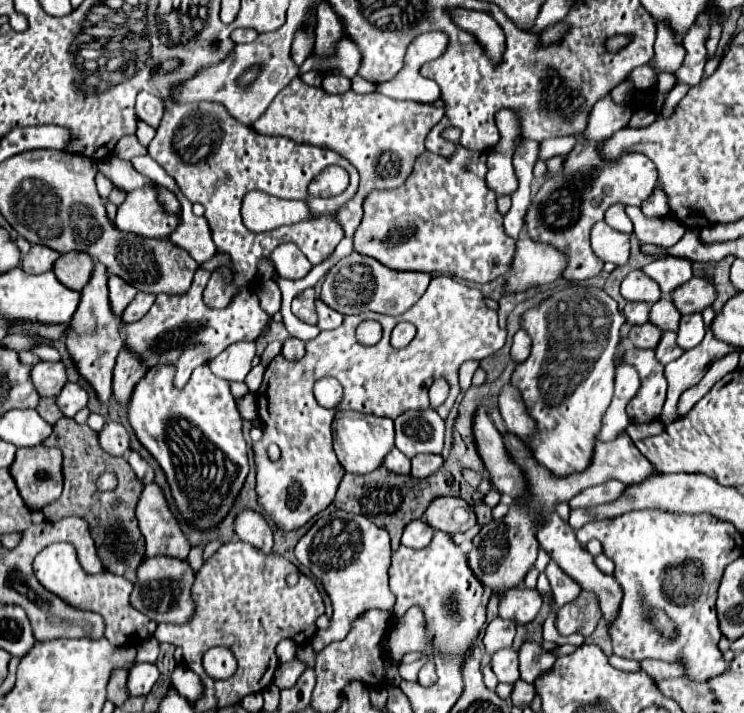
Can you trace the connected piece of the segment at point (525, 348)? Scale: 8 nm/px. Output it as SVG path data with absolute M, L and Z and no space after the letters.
M520 329L516 335L514 335L514 343L512 343L512 359L516 363L524 361L526 355L530 355L530 337Z

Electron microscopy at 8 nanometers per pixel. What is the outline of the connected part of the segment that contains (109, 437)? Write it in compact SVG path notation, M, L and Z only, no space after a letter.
M108 421L102 427L102 431L98 431L98 443L102 445L102 451L118 457L118 455L126 455L128 453L130 435L120 423Z

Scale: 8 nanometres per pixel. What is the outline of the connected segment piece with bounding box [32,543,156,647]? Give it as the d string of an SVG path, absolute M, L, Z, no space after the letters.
M54 543L40 551L32 563L34 575L40 581L42 587L46 587L50 593L58 595L62 601L68 601L70 607L74 609L84 609L84 611L94 611L100 613L104 619L104 637L114 645L114 647L128 647L128 645L140 645L146 637L150 639L156 631L156 623L150 621L150 617L138 613L128 597L132 591L132 583L126 581L124 577L112 575L108 571L98 573L98 575L88 575L82 571L78 565L74 547L70 543Z

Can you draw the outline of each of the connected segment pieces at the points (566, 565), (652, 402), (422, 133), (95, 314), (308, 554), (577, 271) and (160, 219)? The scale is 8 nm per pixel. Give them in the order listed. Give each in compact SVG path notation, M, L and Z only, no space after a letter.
M552 513L550 519L544 523L544 527L538 531L538 543L540 547L552 557L552 561L558 563L558 567L568 575L572 577L584 591L592 591L598 599L600 599L600 609L604 613L604 619L610 621L614 619L616 611L618 611L618 605L620 605L620 599L622 599L622 589L620 585L616 583L616 579L612 575L604 575L592 561L592 555L582 547L582 543L576 539L574 535L574 529L564 523L558 513Z
M628 349L622 357L622 363L632 365L640 381L646 385L646 395L636 395L628 403L628 415L636 415L636 423L646 421L646 409L650 411L648 419L656 421L662 413L662 405L666 401L666 377L664 377L664 367L658 365L654 359L652 349Z
M300 77L290 81L270 103L266 113L252 125L260 135L278 135L278 137L288 137L296 143L310 143L318 147L332 149L346 157L360 173L360 187L358 193L342 205L342 209L336 211L336 221L340 223L344 237L352 237L356 227L360 225L362 219L362 201L372 189L394 189L400 187L406 177L412 171L412 165L418 155L422 155L424 149L424 139L428 131L444 117L442 107L432 107L432 105L418 105L414 101L394 101L390 97L384 97L380 93L368 93L368 95L358 95L358 93L342 93L342 95L326 95L322 87L310 87L306 85Z
M94 261L94 273L88 285L82 289L80 305L70 321L70 329L66 331L66 347L78 369L78 373L90 383L100 403L106 403L112 397L112 369L116 357L124 345L120 337L120 319L110 311L108 303L108 287L106 287L106 267L100 261Z
M334 511L330 515L322 515L310 531L298 541L296 559L300 565L310 569L310 573L322 581L334 613L330 619L330 627L318 631L310 645L314 651L322 651L326 645L334 641L342 641L350 631L350 623L368 609L390 611L394 605L394 595L388 589L388 567L390 567L390 537L384 529L376 527L362 515Z
M612 97L598 101L590 113L590 123L578 145L564 157L564 167L554 177L546 179L536 197L532 197L530 209L526 211L524 225L530 239L546 245L554 245L568 259L562 279L584 281L600 273L602 261L590 249L590 229L594 223L604 219L610 205L640 205L654 189L658 173L654 163L642 153L626 153L616 161L606 161L600 155L600 143L612 137L618 129L624 129L630 121L630 109L616 105Z
M148 187L129 193L118 206L116 227L124 233L136 233L140 237L166 237L168 231L176 227L176 217L162 211L157 191Z

